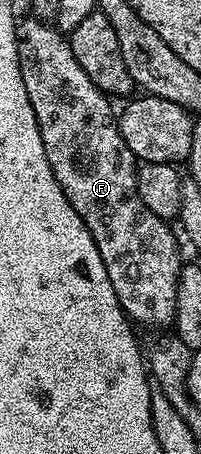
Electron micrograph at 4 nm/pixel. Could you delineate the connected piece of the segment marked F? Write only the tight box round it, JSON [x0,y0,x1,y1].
[17,18,183,328]

